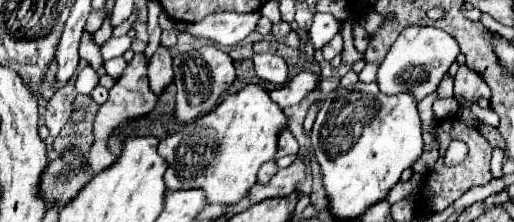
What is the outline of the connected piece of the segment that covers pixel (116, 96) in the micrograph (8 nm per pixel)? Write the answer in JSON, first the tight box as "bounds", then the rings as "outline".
{"bounds":[89,54,157,174],"outline":[[[135,54],[135,58],[127,64],[123,76],[117,80],[117,84],[109,90],[109,100],[99,108],[97,112],[97,118],[93,122],[93,134],[95,134],[95,142],[91,146],[91,152],[89,152],[89,166],[91,170],[97,174],[105,168],[109,168],[117,156],[109,152],[107,148],[107,140],[111,136],[111,132],[115,128],[119,128],[121,124],[127,124],[131,120],[137,120],[149,112],[153,112],[157,104],[157,98],[153,98],[153,92],[149,90],[149,80],[147,80],[147,62],[143,58],[143,54]]]}

